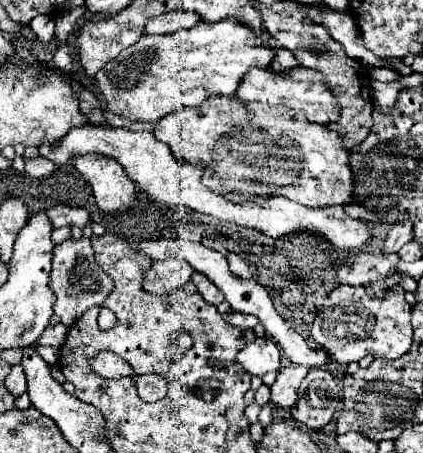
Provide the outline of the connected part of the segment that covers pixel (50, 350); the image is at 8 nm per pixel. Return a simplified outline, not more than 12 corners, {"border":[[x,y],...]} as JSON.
{"border":[[36,346],[38,354],[50,365],[59,360],[60,348]]}

